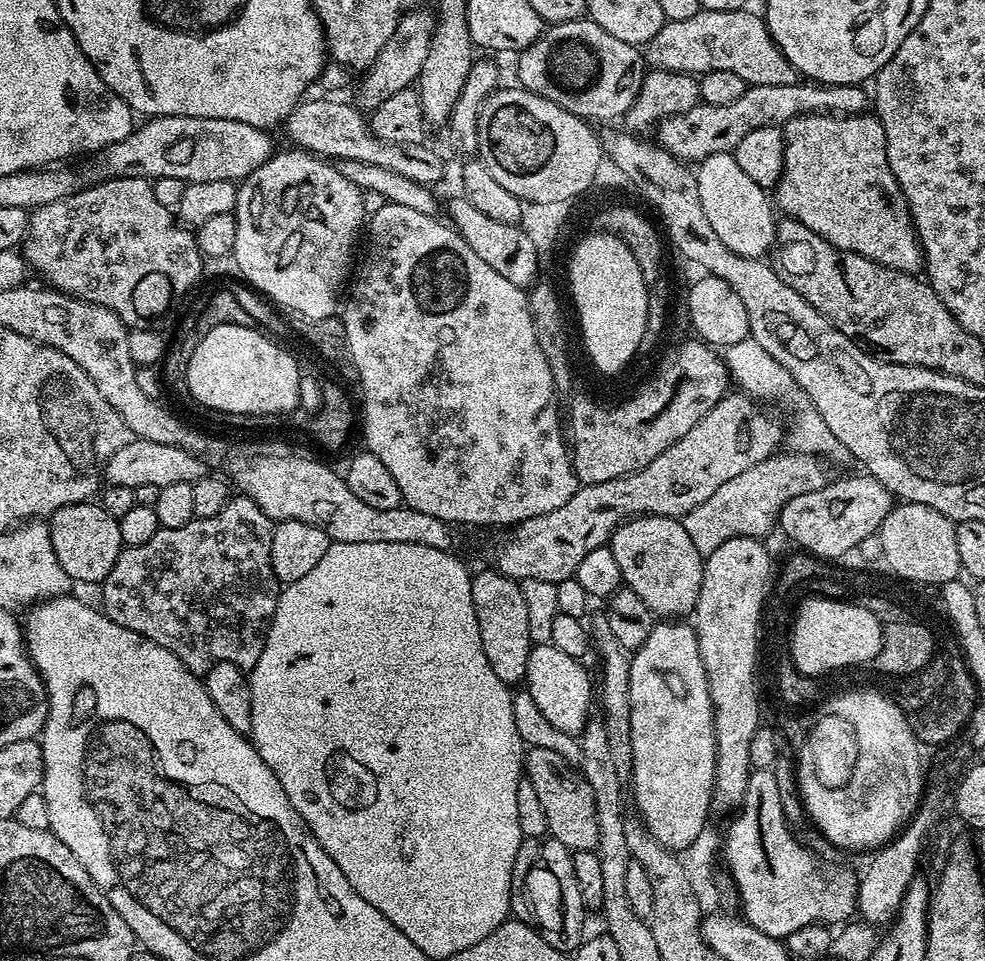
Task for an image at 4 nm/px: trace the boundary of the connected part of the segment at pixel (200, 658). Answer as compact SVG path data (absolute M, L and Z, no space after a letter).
M236 494L226 502L226 506L222 506L222 510L218 510L218 514L210 514L210 518L198 516L186 522L186 526L160 527L154 534L154 538L150 538L150 542L142 542L142 546L121 547L110 574L106 574L102 587L99 589L101 590L100 596L104 599L104 604L102 603L104 615L111 618L118 626L126 626L126 630L134 630L134 634L142 634L150 638L150 642L158 642L158 646L170 650L170 654L178 657L191 672L206 674L218 662L230 662L239 668L251 670L258 662L258 658L262 658L264 639L272 624L272 615L276 613L276 603L279 602L282 591L282 585L276 579L274 570L270 566L270 542L273 527L274 522L260 509L258 502L254 502L243 494Z

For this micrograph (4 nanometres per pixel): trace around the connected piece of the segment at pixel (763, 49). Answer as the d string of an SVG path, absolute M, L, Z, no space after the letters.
M710 10L709 12L701 11L694 14L694 18L685 18L682 22L674 22L669 20L664 23L662 30L658 30L658 34L654 34L654 38L646 46L646 60L653 69L665 68L668 72L682 72L685 74L703 74L706 72L713 72L714 70L734 70L734 74L738 74L738 78L744 80L745 85L748 86L790 86L797 83L798 73L796 67L785 58L782 50L772 40L771 34L768 32L768 24L764 20L763 15L756 16L749 10L741 10L738 12L727 12L726 10Z

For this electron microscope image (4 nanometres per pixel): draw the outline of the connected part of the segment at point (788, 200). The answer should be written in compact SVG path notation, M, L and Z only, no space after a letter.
M813 114L810 116L795 116L782 126L784 133L784 173L774 189L774 204L789 220L802 222L802 226L809 228L818 238L826 238L830 246L838 250L846 250L854 254L862 254L862 258L870 258L884 266L890 266L899 272L919 273L924 268L924 251L920 240L916 237L916 227L912 221L912 211L908 208L906 198L894 178L894 170L890 170L886 158L886 130L882 130L882 122L875 114L861 114L858 116L842 116L839 114Z

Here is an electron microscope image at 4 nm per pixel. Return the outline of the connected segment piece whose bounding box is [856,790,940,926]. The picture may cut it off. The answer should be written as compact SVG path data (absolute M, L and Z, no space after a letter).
M932 790L925 791L920 807L916 809L912 819L904 825L902 831L893 836L884 847L875 849L871 853L872 861L865 866L864 873L859 873L856 885L856 912L863 923L887 926L896 919L896 911L900 908L906 886L917 875L916 863L919 862L920 855L924 852L924 839L939 820L940 796Z

